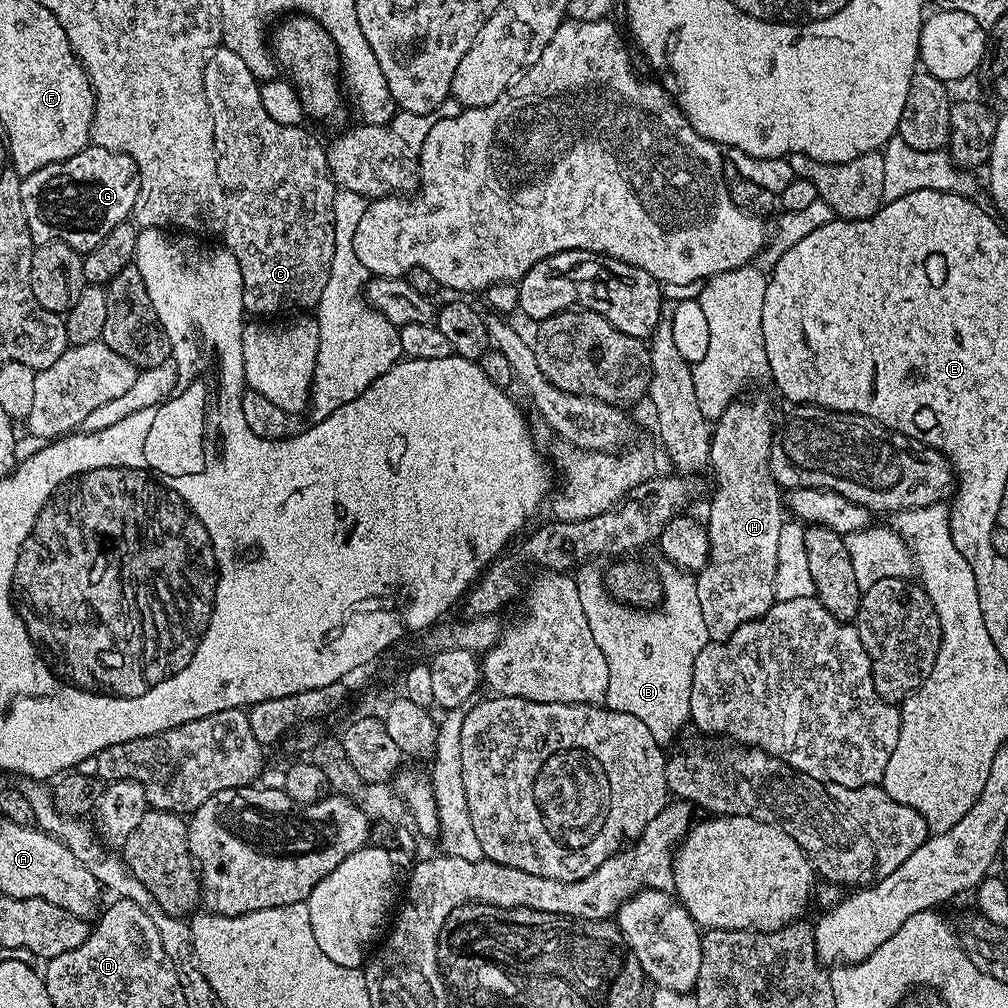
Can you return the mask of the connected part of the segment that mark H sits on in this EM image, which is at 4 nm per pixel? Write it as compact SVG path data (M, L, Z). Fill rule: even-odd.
M741 395L728 404L712 428L708 463L711 471L716 471L716 493L712 496L712 505L708 508L708 522L706 521L709 538L708 561L698 572L695 581L702 622L706 622L706 630L713 641L727 639L743 623L758 619L777 602L778 534L782 534L782 526L786 522L786 508L782 503L781 489L768 469L774 439L772 412L766 401L748 395Z

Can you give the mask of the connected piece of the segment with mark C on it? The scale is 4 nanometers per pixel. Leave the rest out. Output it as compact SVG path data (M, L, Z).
M220 46L205 59L204 89L206 90L206 102L210 106L210 114L214 122L218 178L222 182L226 197L224 209L228 211L222 233L222 239L224 239L222 244L234 254L234 258L238 258L238 270L242 270L245 313L252 315L253 312L256 315L253 317L256 318L272 318L277 314L296 314L301 310L315 309L316 304L322 298L322 290L326 290L328 271L335 254L334 200L337 186L330 175L327 151L322 147L322 144L320 148L319 142L304 129L304 126L282 125L274 122L274 118L270 118L270 114L266 114L266 106L262 106L258 78L252 73L250 66L246 66L246 62L242 62L242 58L238 58L238 54L234 54L234 50Z

